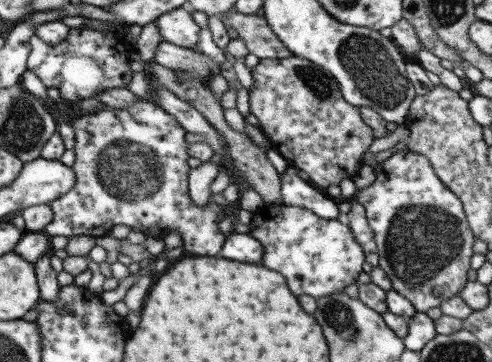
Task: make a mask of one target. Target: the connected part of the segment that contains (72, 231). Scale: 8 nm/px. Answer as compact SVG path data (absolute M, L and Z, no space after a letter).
M140 100L130 108L107 108L101 112L88 114L74 120L75 164L71 167L76 173L76 182L64 196L50 203L54 216L45 232L54 236L104 237L116 224L144 230L145 234L156 239L164 239L169 232L176 230L182 237L182 248L198 256L216 256L226 235L218 229L222 218L222 206L212 202L207 208L199 207L189 195L188 158L190 139L185 128L176 118L172 118L162 107L150 101Z

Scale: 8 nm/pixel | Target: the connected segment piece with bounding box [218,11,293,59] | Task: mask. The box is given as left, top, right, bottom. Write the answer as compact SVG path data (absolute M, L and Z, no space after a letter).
M238 11L232 15L227 15L227 12L224 12L218 16L225 26L230 24L239 33L249 52L258 56L259 59L290 58L293 55L268 26L264 16L242 14Z

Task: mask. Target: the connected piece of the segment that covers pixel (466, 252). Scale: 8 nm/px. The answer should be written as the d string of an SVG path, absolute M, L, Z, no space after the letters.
M405 147L381 163L384 172L380 172L380 176L376 176L376 180L368 187L357 190L356 200L365 208L365 215L367 216L369 227L372 229L375 244L377 245L379 267L390 279L392 288L398 292L398 294L407 298L414 305L417 312L425 313L428 312L430 308L440 307L445 300L458 295L468 282L466 274L468 274L468 270L470 270L470 258L472 258L473 255L472 247L474 246L475 237L465 217L462 202L460 202L460 199L436 176L430 161L423 154L418 154L416 151L411 151L408 147Z

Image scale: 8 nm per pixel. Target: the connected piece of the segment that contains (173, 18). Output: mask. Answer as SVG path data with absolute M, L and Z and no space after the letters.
M187 6L162 14L155 23L166 42L189 49L200 42L200 26L192 19L191 10Z

